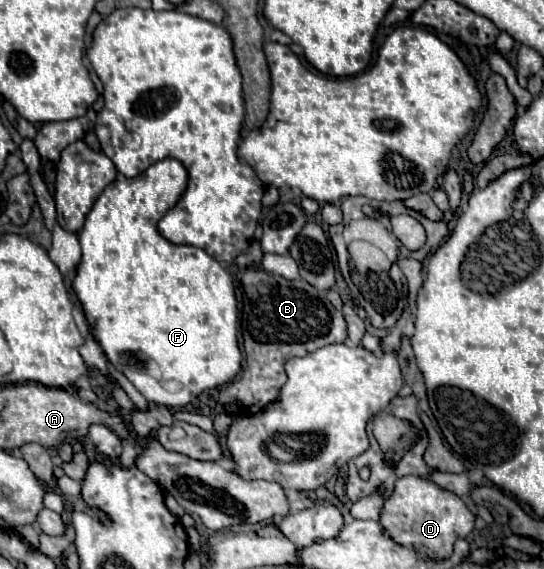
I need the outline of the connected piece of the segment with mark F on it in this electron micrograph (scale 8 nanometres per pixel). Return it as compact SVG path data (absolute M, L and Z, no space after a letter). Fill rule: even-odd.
M168 157L156 161L144 171L144 175L110 183L96 199L82 231L78 233L82 261L74 277L74 291L94 327L94 335L112 365L122 371L148 401L164 407L186 407L194 403L204 389L232 381L242 363L238 335L234 343L238 301L230 273L204 249L174 245L158 233L158 221L178 203L186 183L188 171L178 159ZM172 381L176 381L176 391L164 387L164 383Z

